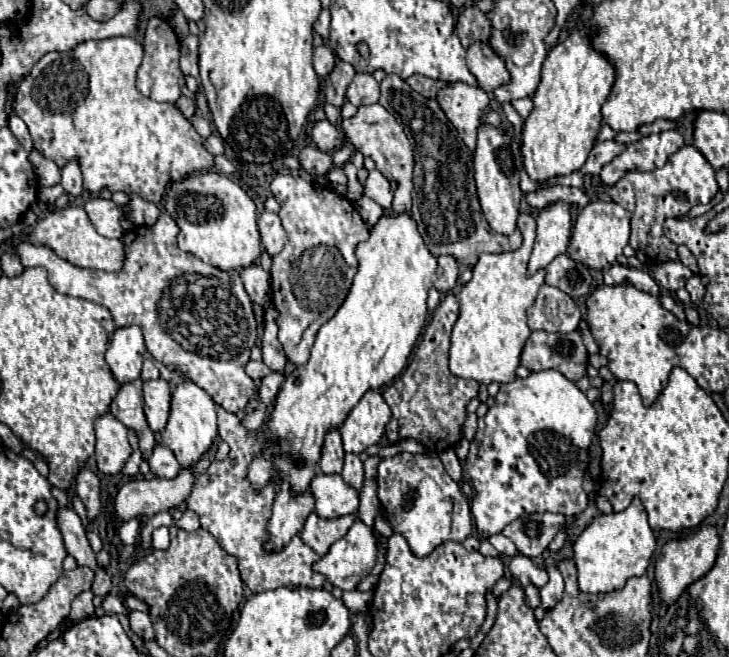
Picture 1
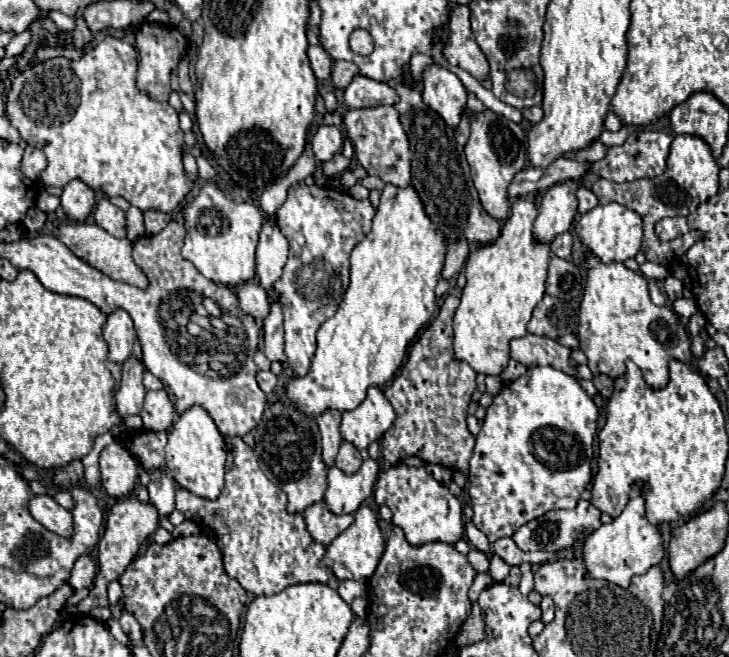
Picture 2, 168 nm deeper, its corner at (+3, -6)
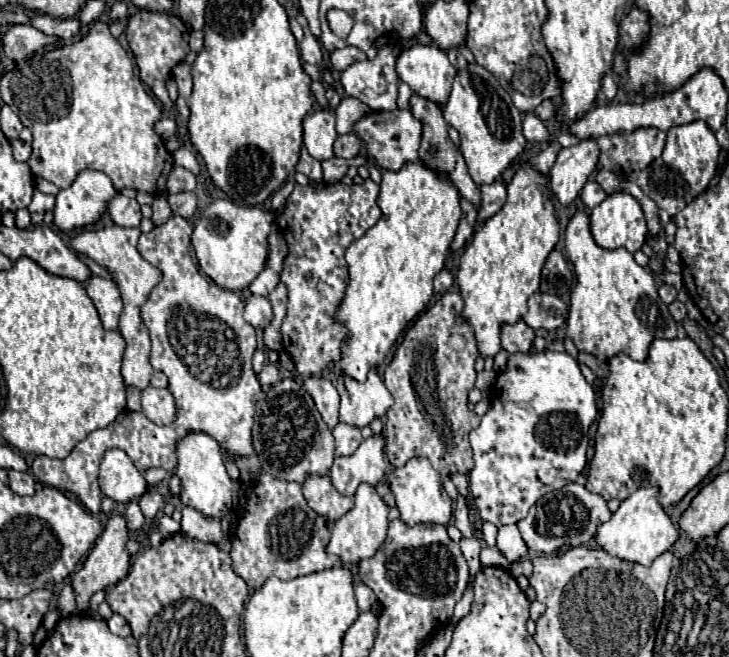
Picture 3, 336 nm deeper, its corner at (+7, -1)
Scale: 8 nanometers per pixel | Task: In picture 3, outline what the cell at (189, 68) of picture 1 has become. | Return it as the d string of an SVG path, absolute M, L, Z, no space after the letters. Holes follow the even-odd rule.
M180 63L180 65L176 65L176 69L172 71L172 77L174 77L174 81L178 83L178 93L182 95L182 97L190 97L190 93L192 93L192 67L188 65L188 63Z

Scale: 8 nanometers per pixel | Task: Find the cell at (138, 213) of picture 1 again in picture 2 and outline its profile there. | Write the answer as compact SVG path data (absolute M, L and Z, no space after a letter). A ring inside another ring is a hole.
M144 212L144 226L148 234L158 234L168 222L170 222L170 214L164 212Z

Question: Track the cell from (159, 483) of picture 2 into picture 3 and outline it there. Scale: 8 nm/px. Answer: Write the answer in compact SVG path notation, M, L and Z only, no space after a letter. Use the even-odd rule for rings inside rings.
M150 489L150 491L146 491L146 493L138 499L138 505L140 505L144 517L154 519L156 513L158 513L158 509L162 507L162 495L156 493L154 489Z

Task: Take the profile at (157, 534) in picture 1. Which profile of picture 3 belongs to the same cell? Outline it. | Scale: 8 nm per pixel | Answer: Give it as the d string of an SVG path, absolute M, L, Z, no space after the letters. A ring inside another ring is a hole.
M164 515L164 517L160 519L160 523L158 523L158 529L160 529L160 533L162 533L164 537L170 537L170 535L174 535L174 533L180 533L180 523L174 521L172 517Z

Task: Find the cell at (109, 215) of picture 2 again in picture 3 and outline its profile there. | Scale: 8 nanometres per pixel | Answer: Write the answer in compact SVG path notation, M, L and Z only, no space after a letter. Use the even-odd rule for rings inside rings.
M116 195L110 201L108 215L120 227L138 227L140 221L142 221L142 213L140 213L138 201L130 199L130 197L124 197L124 195Z

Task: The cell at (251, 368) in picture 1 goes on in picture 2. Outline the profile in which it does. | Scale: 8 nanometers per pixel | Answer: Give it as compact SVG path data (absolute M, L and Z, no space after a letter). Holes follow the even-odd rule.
M268 370L268 372L258 372L256 374L256 380L258 380L258 386L268 394L268 392L272 392L274 390L274 386L276 386L276 376Z

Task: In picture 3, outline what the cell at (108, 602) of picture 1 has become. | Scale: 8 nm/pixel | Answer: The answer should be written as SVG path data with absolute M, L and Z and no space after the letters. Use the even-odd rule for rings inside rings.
M112 515L106 523L106 529L102 533L102 537L98 537L94 549L90 551L90 555L86 557L82 569L78 573L72 575L72 589L74 589L74 595L76 595L76 603L78 603L78 609L80 611L88 611L88 599L100 591L100 589L106 589L106 587L112 587L116 585L116 581L124 579L128 569L130 569L130 555L126 553L124 549L124 543L126 539L130 537L128 529L126 529L126 519L124 515Z

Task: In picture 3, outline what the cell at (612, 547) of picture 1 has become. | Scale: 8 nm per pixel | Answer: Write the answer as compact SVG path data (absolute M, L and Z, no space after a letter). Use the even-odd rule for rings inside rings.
M640 487L628 499L622 501L620 509L612 515L610 521L600 525L596 533L596 541L612 553L614 557L636 561L640 565L652 565L652 561L668 551L674 541L680 537L678 527L672 523L664 507L658 503L658 487Z

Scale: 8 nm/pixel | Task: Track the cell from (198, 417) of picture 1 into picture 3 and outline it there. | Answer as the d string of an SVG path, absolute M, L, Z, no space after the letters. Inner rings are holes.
M188 433L188 437L176 445L176 455L176 475L182 479L180 501L200 511L204 517L222 519L232 509L232 479L226 473L220 445L216 445L216 441L204 433Z

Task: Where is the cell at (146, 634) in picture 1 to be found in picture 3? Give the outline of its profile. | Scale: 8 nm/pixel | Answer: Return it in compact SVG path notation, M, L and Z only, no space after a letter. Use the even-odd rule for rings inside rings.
M112 615L108 621L108 629L114 633L114 635L118 635L118 637L128 637L132 631L130 631L130 625L124 621L124 617L120 617L120 615Z

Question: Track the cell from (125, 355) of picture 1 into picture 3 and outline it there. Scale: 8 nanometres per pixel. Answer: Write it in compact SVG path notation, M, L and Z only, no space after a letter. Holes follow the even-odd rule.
M90 275L82 285L88 297L92 299L94 307L98 309L102 325L106 329L116 329L120 313L122 313L122 299L120 299L120 291L116 283L100 275Z

